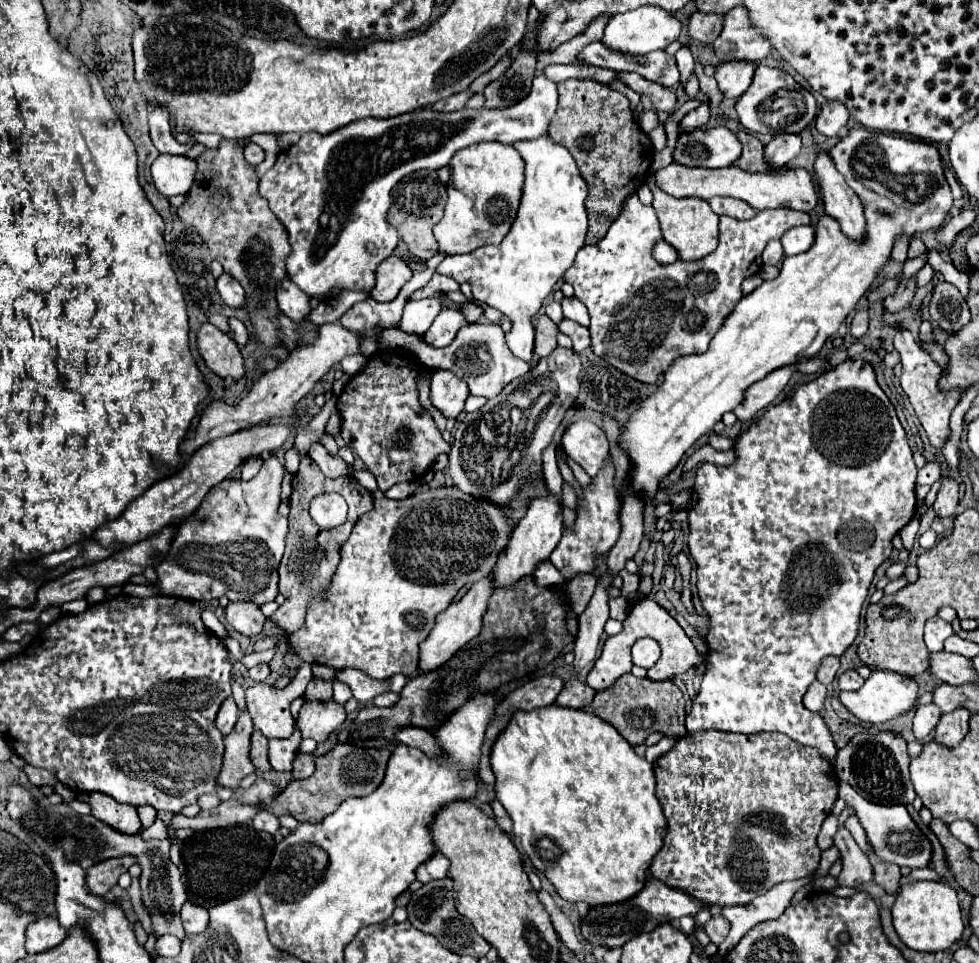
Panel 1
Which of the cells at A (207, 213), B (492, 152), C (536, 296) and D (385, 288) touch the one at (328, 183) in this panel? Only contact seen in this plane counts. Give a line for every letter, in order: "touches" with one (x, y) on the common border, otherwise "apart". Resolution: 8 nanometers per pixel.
A: touches (279, 222)
B: touches (479, 142)
C: touches (530, 138)
D: touches (376, 270)

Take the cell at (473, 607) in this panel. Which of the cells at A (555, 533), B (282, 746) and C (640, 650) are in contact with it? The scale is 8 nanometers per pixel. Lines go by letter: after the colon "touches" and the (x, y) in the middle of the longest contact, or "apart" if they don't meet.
A: touches (491, 582)
B: apart
C: apart

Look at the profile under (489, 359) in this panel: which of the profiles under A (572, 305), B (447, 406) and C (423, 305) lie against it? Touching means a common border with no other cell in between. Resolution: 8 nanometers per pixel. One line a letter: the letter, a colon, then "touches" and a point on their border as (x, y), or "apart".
A: apart
B: touches (456, 375)
C: touches (409, 332)

